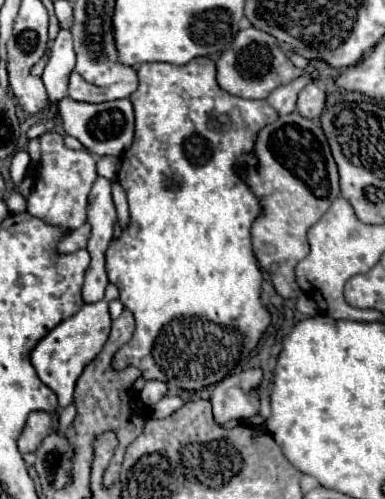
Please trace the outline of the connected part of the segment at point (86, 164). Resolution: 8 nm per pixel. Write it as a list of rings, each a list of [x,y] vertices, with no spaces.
[[[47,133],[41,137],[41,171],[37,171],[37,179],[31,195],[27,197],[27,211],[45,223],[67,227],[69,231],[77,229],[85,223],[85,207],[87,193],[97,179],[95,159],[89,151],[75,151],[65,147],[63,137],[59,133]]]

